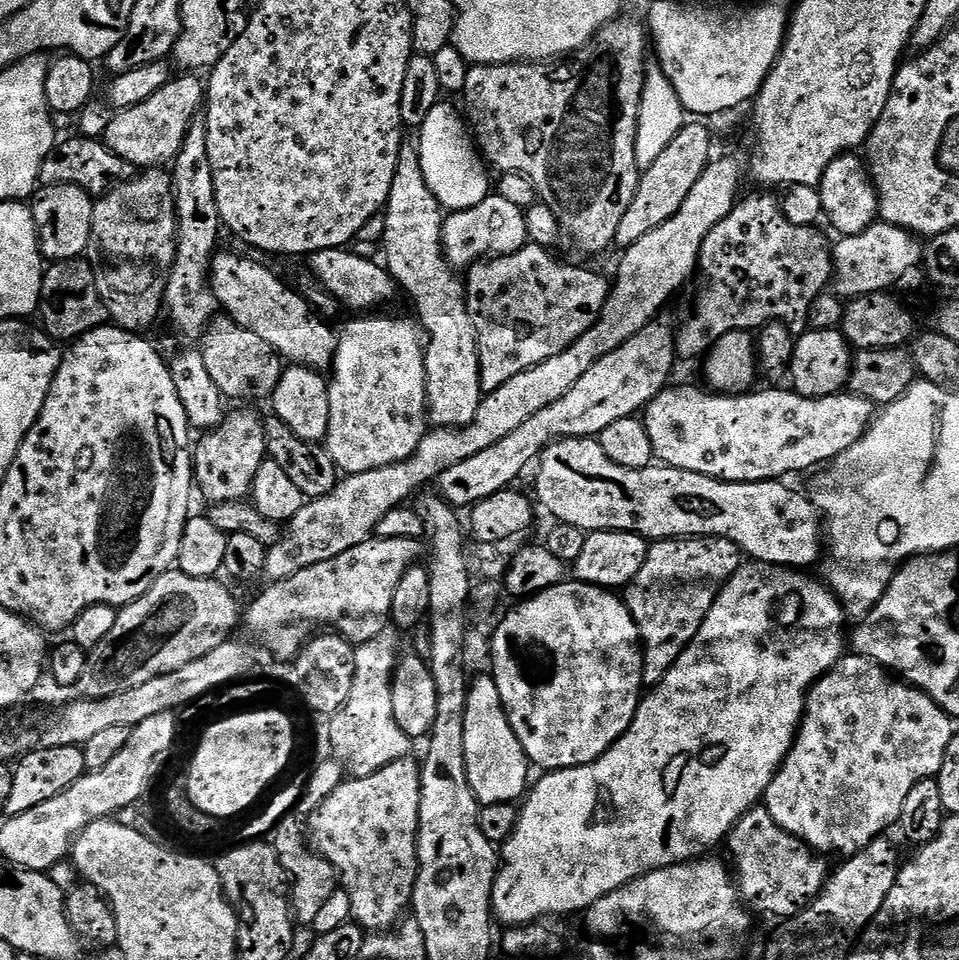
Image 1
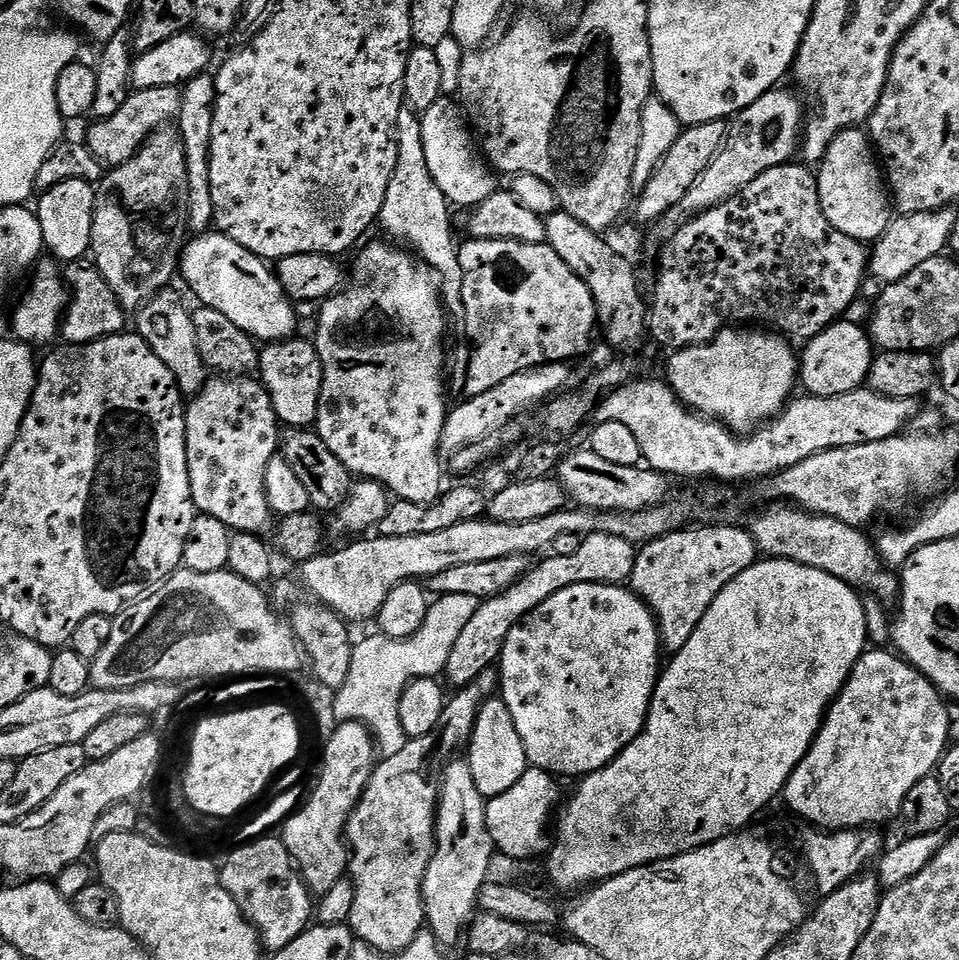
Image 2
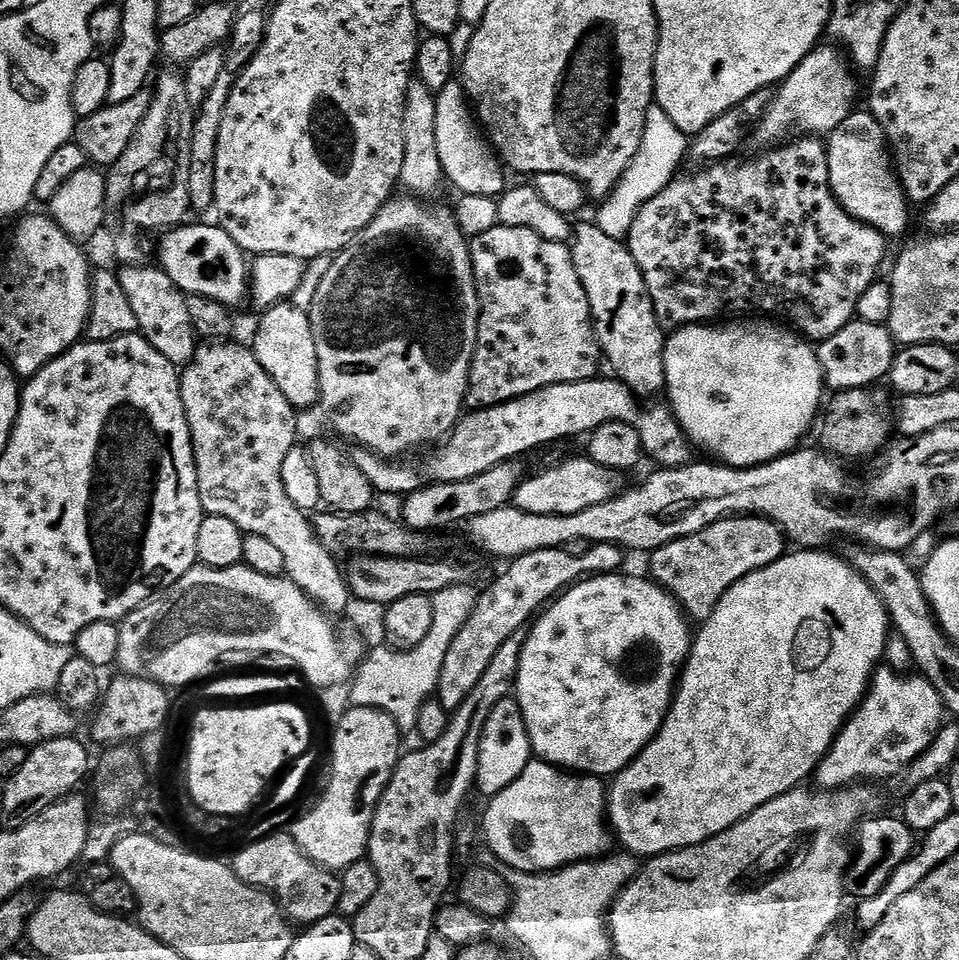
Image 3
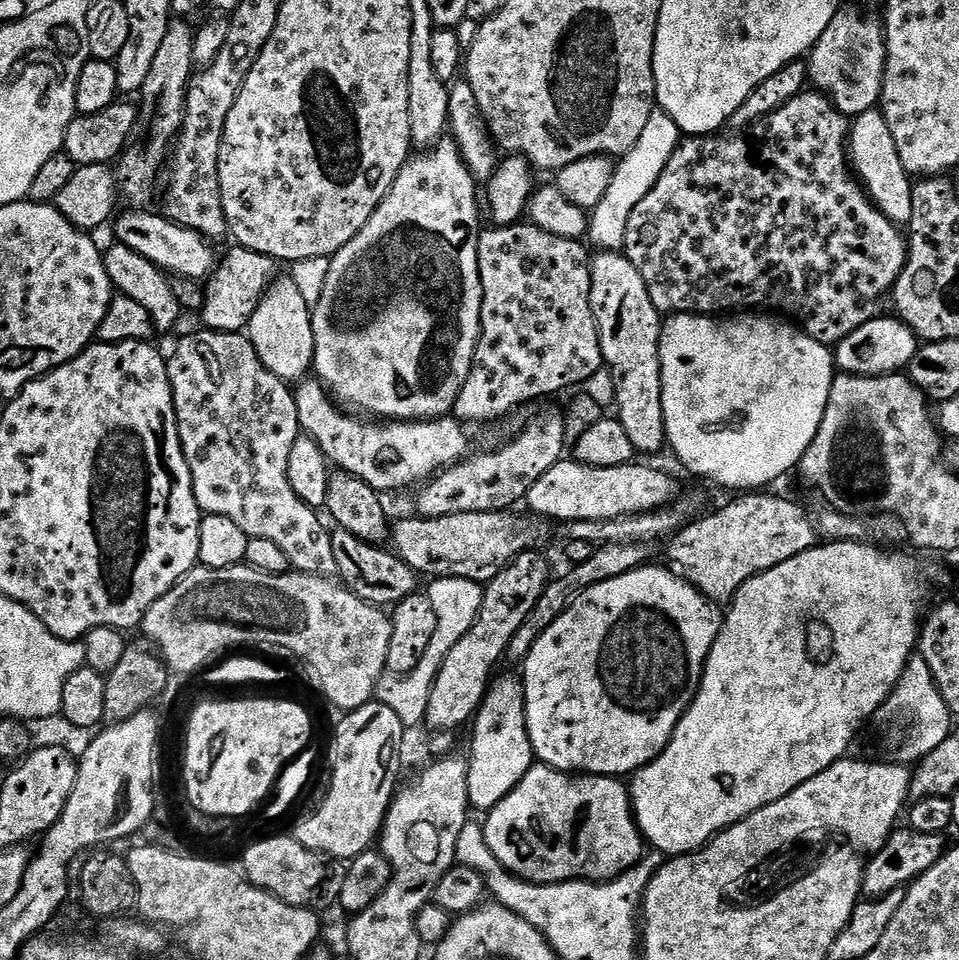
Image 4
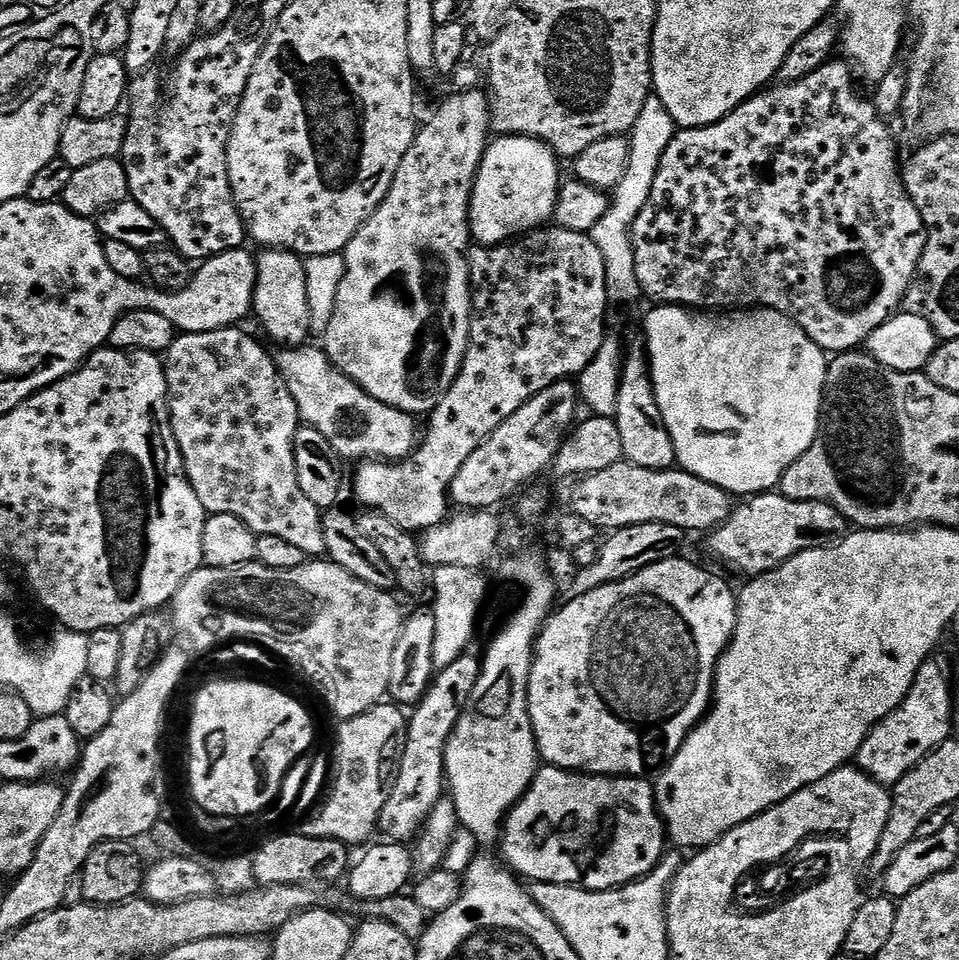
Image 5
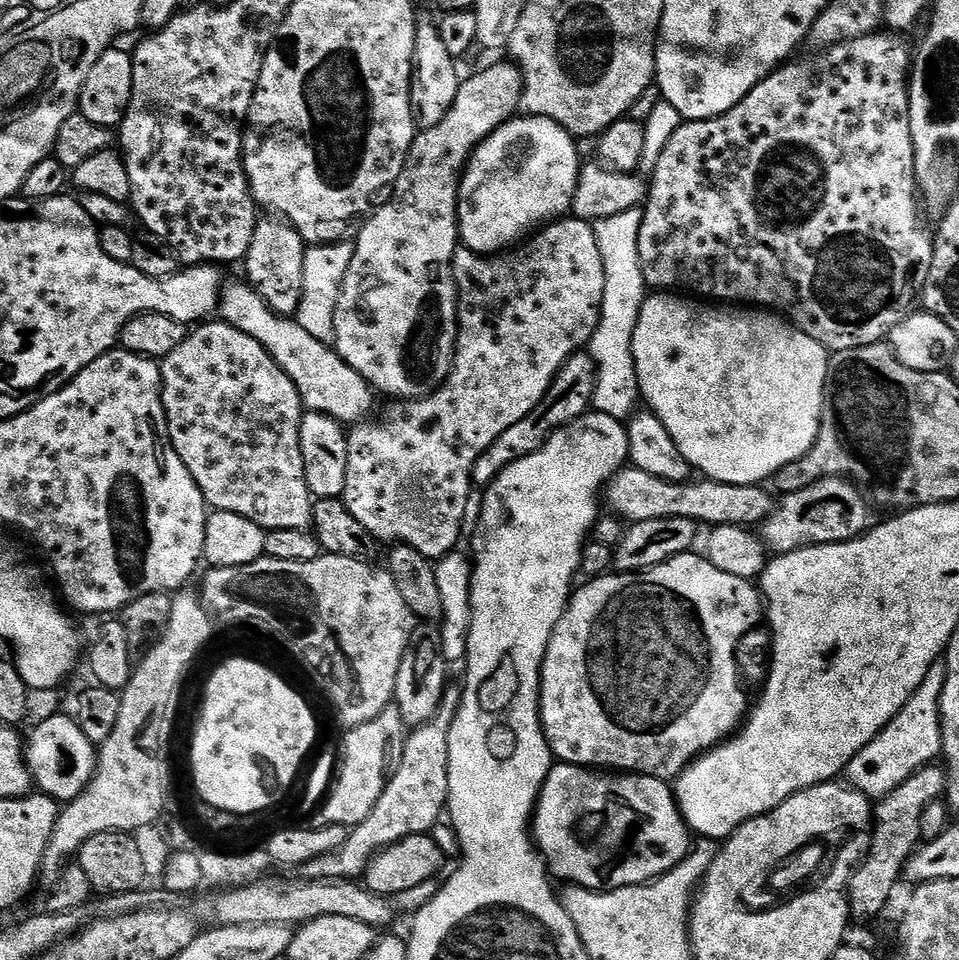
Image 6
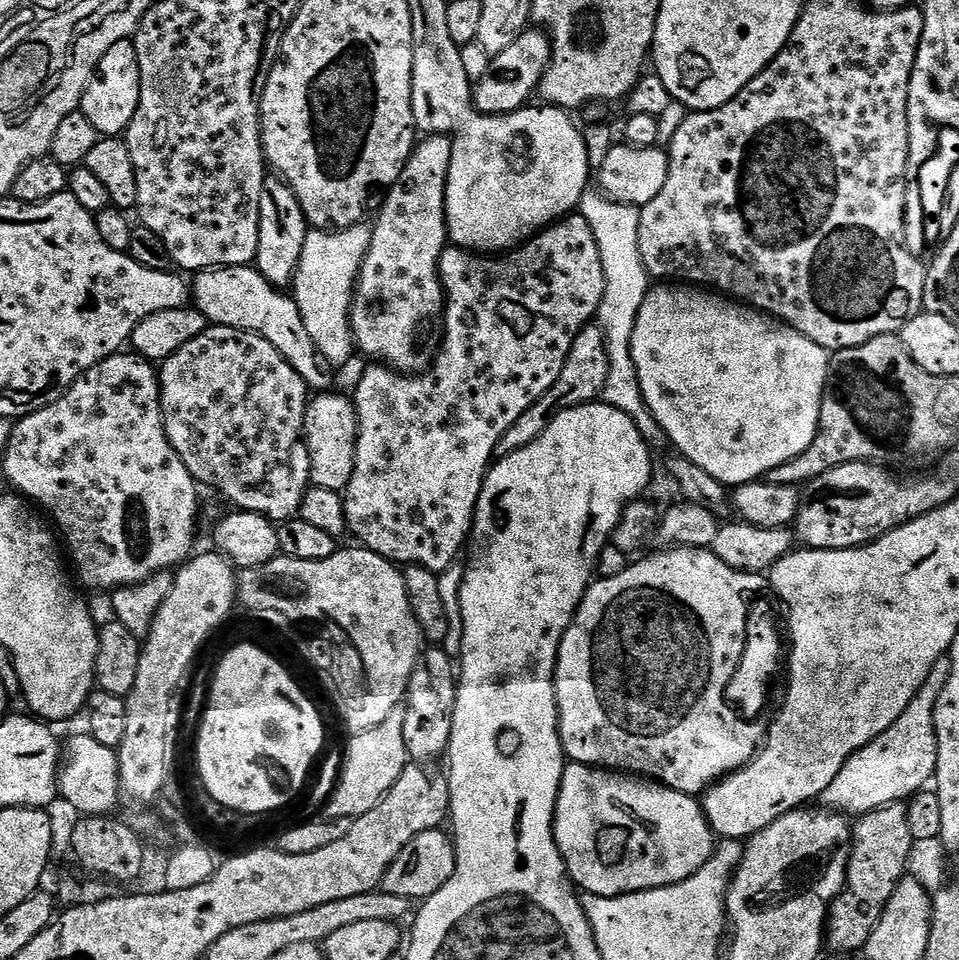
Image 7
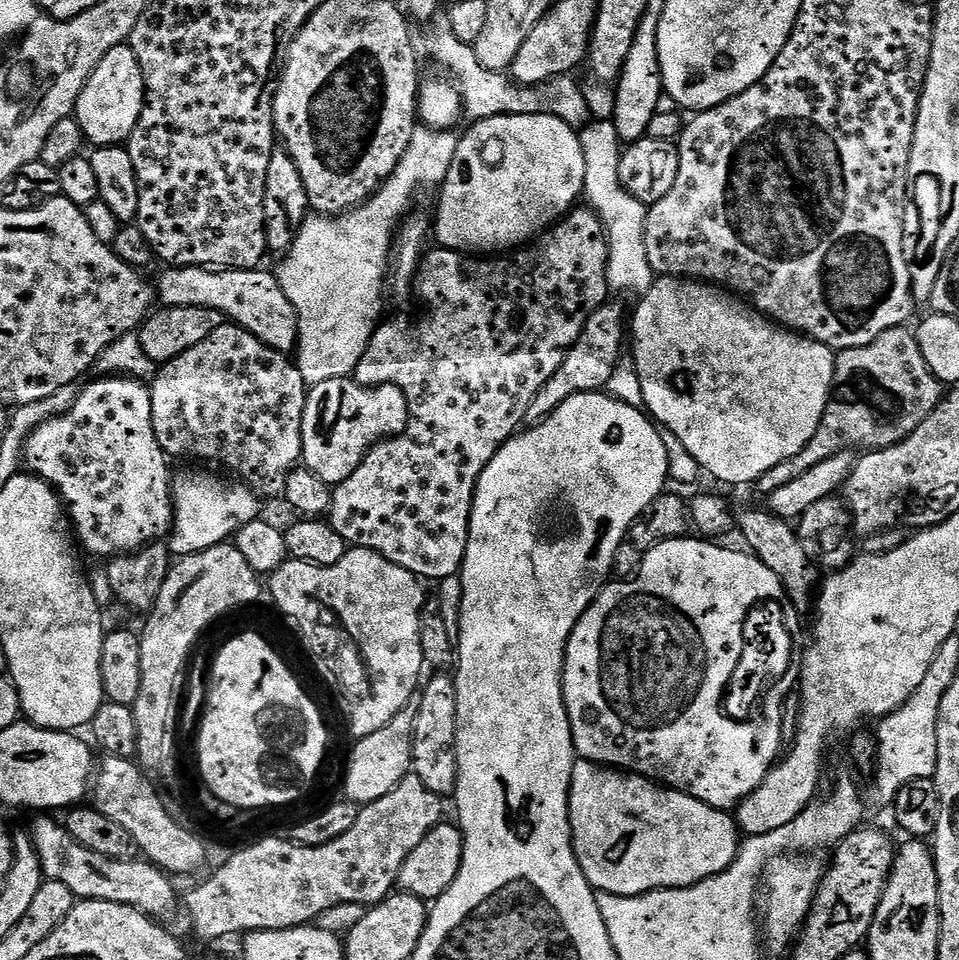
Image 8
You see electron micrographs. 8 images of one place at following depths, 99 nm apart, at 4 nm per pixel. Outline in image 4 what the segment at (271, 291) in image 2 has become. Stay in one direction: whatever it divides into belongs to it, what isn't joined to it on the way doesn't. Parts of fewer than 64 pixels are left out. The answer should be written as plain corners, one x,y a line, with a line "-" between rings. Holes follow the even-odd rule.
124,210
115,217
116,237
119,243
130,246
134,254
142,254
154,266
173,277
185,276
191,280
207,281
212,275
218,256
212,253
213,245
198,233
178,226
174,221
167,220
163,214
152,213
152,210

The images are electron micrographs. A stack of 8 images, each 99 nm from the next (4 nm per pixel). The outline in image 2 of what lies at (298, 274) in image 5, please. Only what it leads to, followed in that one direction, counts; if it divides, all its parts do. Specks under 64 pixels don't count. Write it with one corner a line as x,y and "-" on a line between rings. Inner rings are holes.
289,338
269,343
261,351
258,365
259,379
272,395
276,416
281,425
292,430
308,430
315,425
324,381
322,362
316,353
315,343
311,339
300,339

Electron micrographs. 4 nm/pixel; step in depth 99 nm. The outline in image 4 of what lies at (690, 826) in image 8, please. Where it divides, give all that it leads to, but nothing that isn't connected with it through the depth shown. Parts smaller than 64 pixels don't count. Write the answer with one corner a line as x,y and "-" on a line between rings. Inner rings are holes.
533,766
524,775
522,782
518,782
518,786
514,786
514,790
510,790
510,794
506,794
506,798
502,798
502,802
494,805
487,816
488,820
483,821
486,846
490,846
490,850
494,850
494,858
498,858
498,862
502,862
502,866
506,866
512,875
527,880
530,884
566,883
568,880
581,878
588,882
615,880
623,872
633,868
646,855
646,841
640,828
636,825
636,814
632,810
629,785
623,779
614,776
569,775
569,773
560,772
556,768

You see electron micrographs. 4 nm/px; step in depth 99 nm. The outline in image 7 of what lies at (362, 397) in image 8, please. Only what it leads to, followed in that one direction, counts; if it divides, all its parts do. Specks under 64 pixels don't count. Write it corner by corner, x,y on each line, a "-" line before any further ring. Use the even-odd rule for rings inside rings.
328,390
309,399
304,419
304,441
308,444
308,453
312,463
311,483
318,488
343,493
354,474
356,461
356,433
358,421
356,406
351,399
335,396

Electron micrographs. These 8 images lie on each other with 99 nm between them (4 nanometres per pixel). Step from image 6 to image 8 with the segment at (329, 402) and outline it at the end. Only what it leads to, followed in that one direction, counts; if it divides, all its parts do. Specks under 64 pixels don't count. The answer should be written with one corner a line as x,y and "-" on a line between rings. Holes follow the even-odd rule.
168,266
163,269
157,280
154,280
154,292
159,303
165,308
181,308
182,306
194,306
195,308
209,308
218,310
229,321
236,323
250,334
254,334
263,344
268,344
274,350
285,354
292,354
297,351
300,339
300,323
296,317
294,306
290,298
282,290
279,279
272,276
265,270
254,268
178,268

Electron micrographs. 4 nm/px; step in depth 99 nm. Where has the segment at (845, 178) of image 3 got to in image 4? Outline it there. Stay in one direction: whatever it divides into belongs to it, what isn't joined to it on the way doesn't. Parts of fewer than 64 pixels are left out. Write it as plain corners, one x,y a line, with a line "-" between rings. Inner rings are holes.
878,108
855,117
849,127
848,143
849,165
865,187
865,192
873,204
892,224
906,226
913,217
913,181
902,166
898,148
891,137
885,116

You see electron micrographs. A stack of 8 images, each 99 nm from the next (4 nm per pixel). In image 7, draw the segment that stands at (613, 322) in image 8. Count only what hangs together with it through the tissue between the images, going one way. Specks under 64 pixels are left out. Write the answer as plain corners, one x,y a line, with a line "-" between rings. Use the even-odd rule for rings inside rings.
593,322
580,331
578,338
574,338
558,382
554,382
554,386
550,386
550,390
546,390
546,394
542,394
542,398
538,398
538,402
530,406
530,410
526,410
526,414
522,414
522,418
518,418
518,422
514,422
510,430
506,430
506,434
502,434
496,447
496,456
509,456
522,446
530,446
530,442
534,442
543,434
549,422
567,408
577,408
579,404
599,401
604,395
606,374
610,374
610,358
606,354
604,331
599,323

